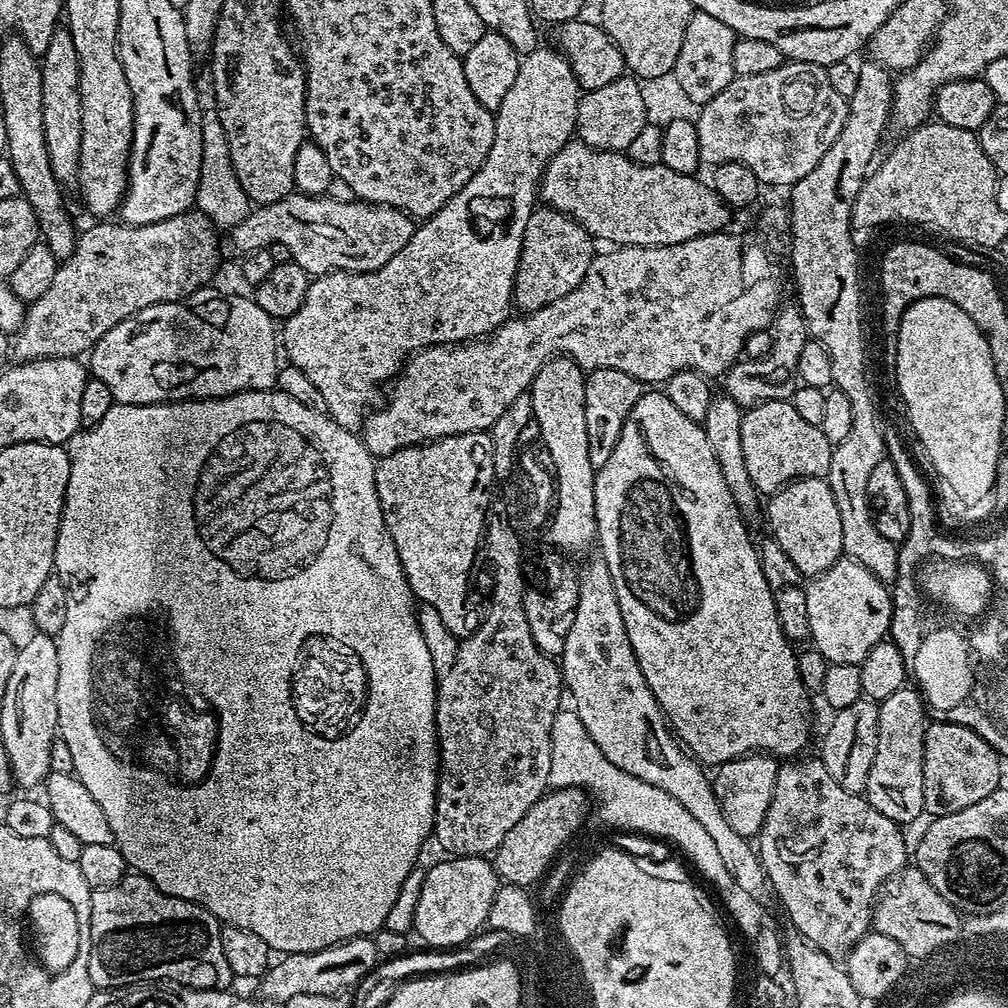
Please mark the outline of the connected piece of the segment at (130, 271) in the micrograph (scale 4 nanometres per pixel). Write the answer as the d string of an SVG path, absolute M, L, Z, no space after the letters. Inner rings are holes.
M189 210L180 214L174 214L172 218L166 218L160 222L150 222L149 224L125 224L123 222L102 220L96 222L96 225L90 227L85 233L84 231L77 237L74 254L70 258L61 263L58 274L54 274L54 279L49 288L42 293L42 298L38 298L33 304L27 305L24 322L19 332L15 333L14 339L10 344L10 352L17 361L41 360L42 358L66 358L74 356L83 357L91 352L92 347L98 342L98 338L102 338L102 334L106 334L106 330L114 330L114 326L118 322L124 321L128 317L141 312L142 309L149 308L152 305L165 304L166 301L184 300L197 289L207 285L212 274L215 272L218 264L216 259L220 256L220 240L216 237L218 233L217 225L212 223L209 216L204 215L199 210Z

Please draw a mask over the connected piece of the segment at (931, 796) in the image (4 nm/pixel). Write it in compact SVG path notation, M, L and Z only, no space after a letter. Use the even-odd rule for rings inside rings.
M929 723L924 730L924 765L922 766L922 794L924 811L929 817L954 814L982 802L986 794L1001 787L1002 757L974 730L961 724Z

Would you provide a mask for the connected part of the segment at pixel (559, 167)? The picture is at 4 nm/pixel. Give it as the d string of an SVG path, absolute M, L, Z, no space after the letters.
M578 138L569 140L566 146L562 146L558 152L554 154L554 158L550 158L550 162L546 166L543 176L540 177L538 196L547 207L558 210L559 212L565 212L571 220L578 221L597 241L609 240L609 245L612 246L627 246L629 244L633 244L634 246L646 246L647 248L650 246L674 246L678 242L686 242L687 240L693 240L699 236L709 236L711 232L719 232L729 227L729 205L713 188L705 183L705 181L703 184L700 178L696 176L687 176L686 174L678 174L678 170L670 170L662 163L639 164L631 160L623 152L607 152L606 150L591 148L582 143Z

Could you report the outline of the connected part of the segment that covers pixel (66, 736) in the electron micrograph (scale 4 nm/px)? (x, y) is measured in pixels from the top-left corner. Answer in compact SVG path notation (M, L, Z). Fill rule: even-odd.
M279 390L266 392L239 392L233 396L219 396L217 400L177 400L167 404L118 404L113 402L110 410L106 410L102 422L81 427L80 431L68 439L66 445L70 458L70 478L66 482L66 498L64 499L64 513L58 526L58 542L54 546L54 575L66 586L66 623L62 628L76 628L76 630L61 630L60 634L76 636L76 644L84 658L93 661L93 655L98 649L106 655L112 656L112 672L108 672L108 680L104 684L96 684L96 688L136 688L132 692L132 724L128 724L128 712L120 712L116 716L116 736L120 740L132 740L132 744L120 744L124 748L124 756L128 756L128 764L132 768L124 768L124 764L116 764L108 749L108 741L100 725L97 724L94 711L82 702L80 706L74 706L74 720L68 722L66 730L58 730L59 739L66 742L70 754L74 757L72 772L90 790L90 795L97 800L98 806L106 813L106 822L110 822L112 839L117 848L126 858L129 869L133 873L148 877L154 882L158 890L170 894L174 898L192 900L195 904L201 904L214 914L221 925L233 924L242 930L250 930L250 934L258 934L262 942L268 944L269 949L276 954L290 952L317 952L326 946L334 946L343 940L349 940L355 936L372 936L380 931L387 922L387 914L394 906L398 898L402 884L412 868L417 867L420 856L420 847L424 839L433 835L432 823L436 817L436 783L440 777L440 743L436 741L436 685L438 677L434 670L434 662L430 662L430 650L426 647L426 638L422 638L422 630L416 621L417 601L412 595L412 588L408 584L406 574L400 565L398 550L394 546L394 538L390 538L390 530L386 530L386 522L382 514L382 506L378 502L378 490L374 482L376 473L376 460L364 445L363 439L353 429L338 426L327 412L310 410L302 406L302 402L294 402L286 394ZM168 616L168 624L160 620ZM344 628L344 636L348 636L348 644L356 644L360 652L364 652L364 660L368 660L368 672L372 672L372 704L368 704L368 716L364 716L364 724L352 732L352 736L345 740L336 740L336 744L328 744L328 740L315 740L308 732L296 724L294 712L298 708L288 704L288 668L292 668L292 656L296 656L296 647L300 639L308 636L308 632L340 632ZM192 684L196 688L204 688L208 696L220 708L220 716L224 720L224 736L220 739L220 757L216 759L216 772L212 772L212 780L204 784L204 788L196 788L192 792Z

